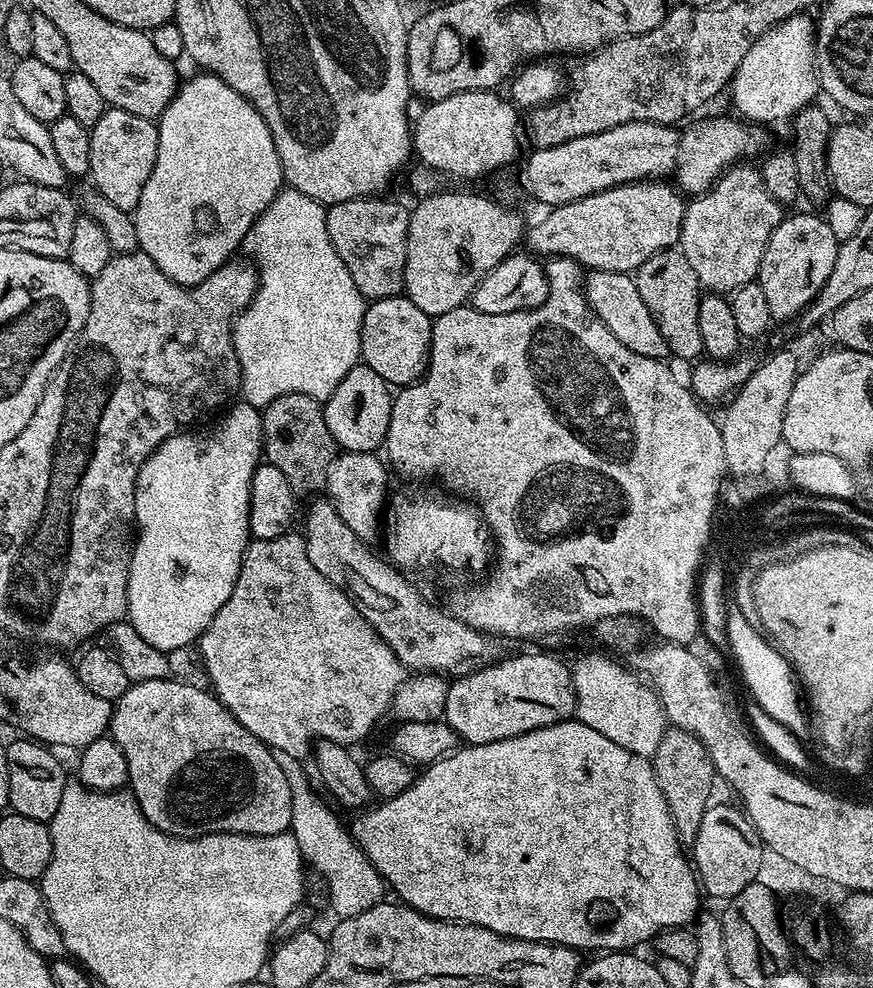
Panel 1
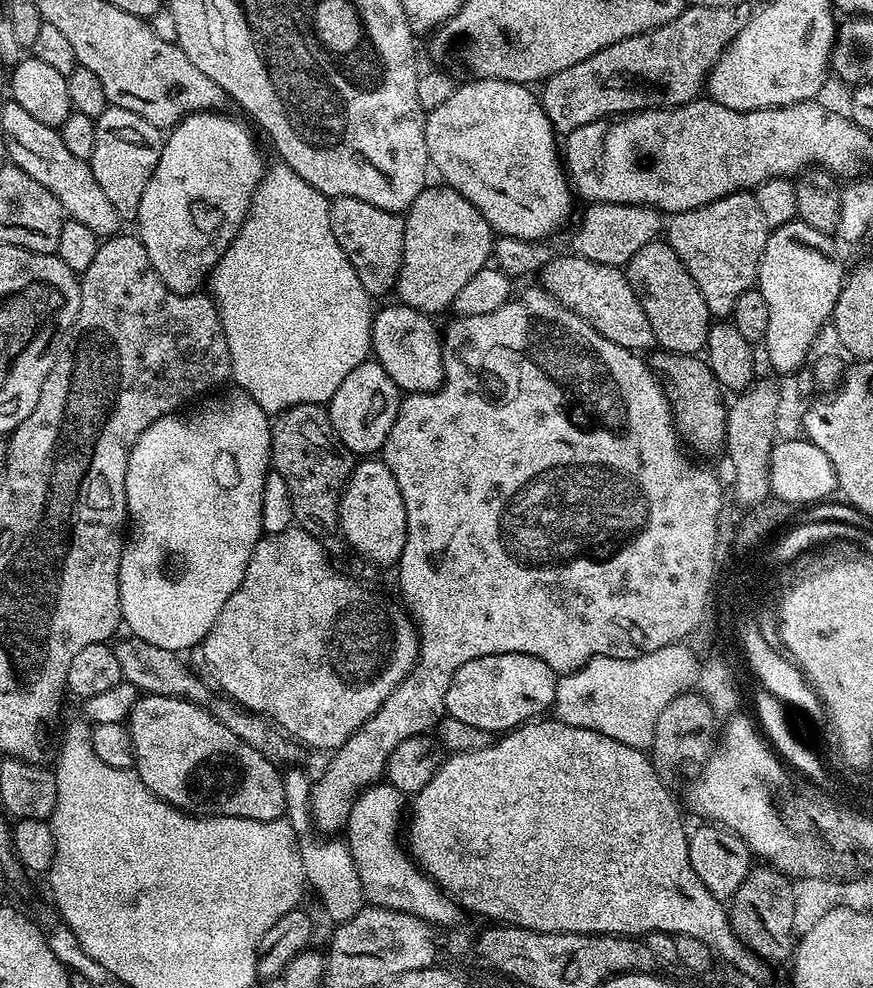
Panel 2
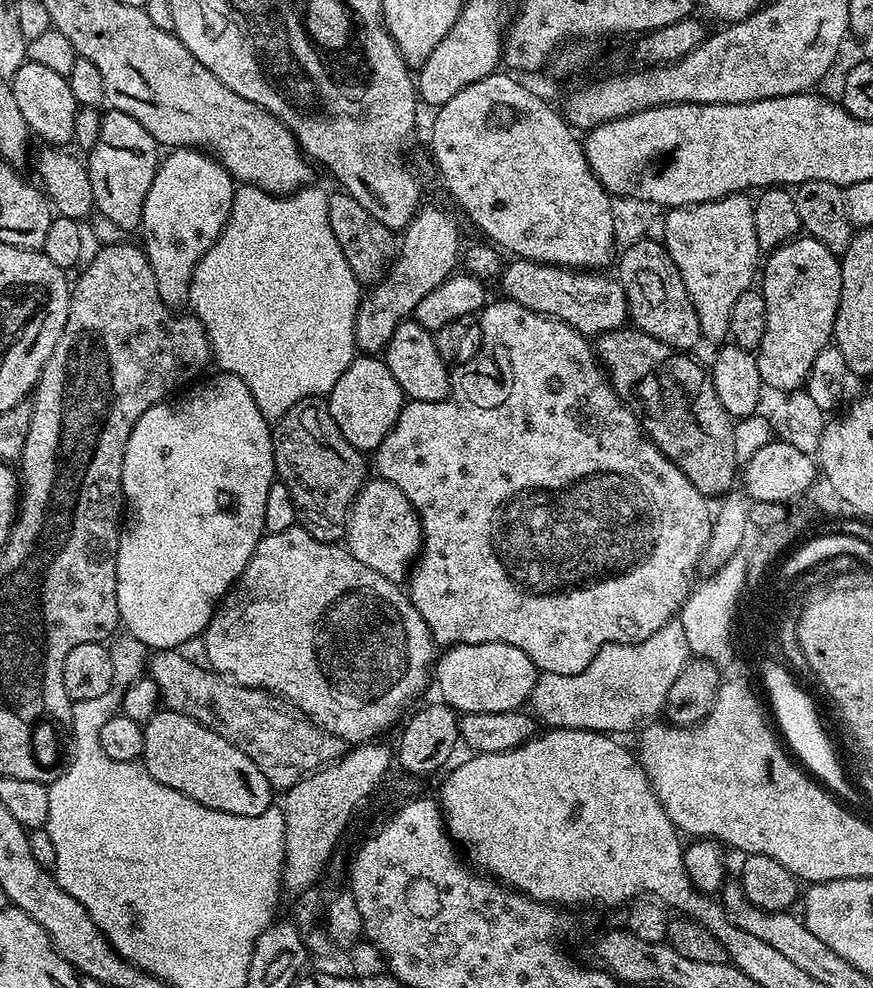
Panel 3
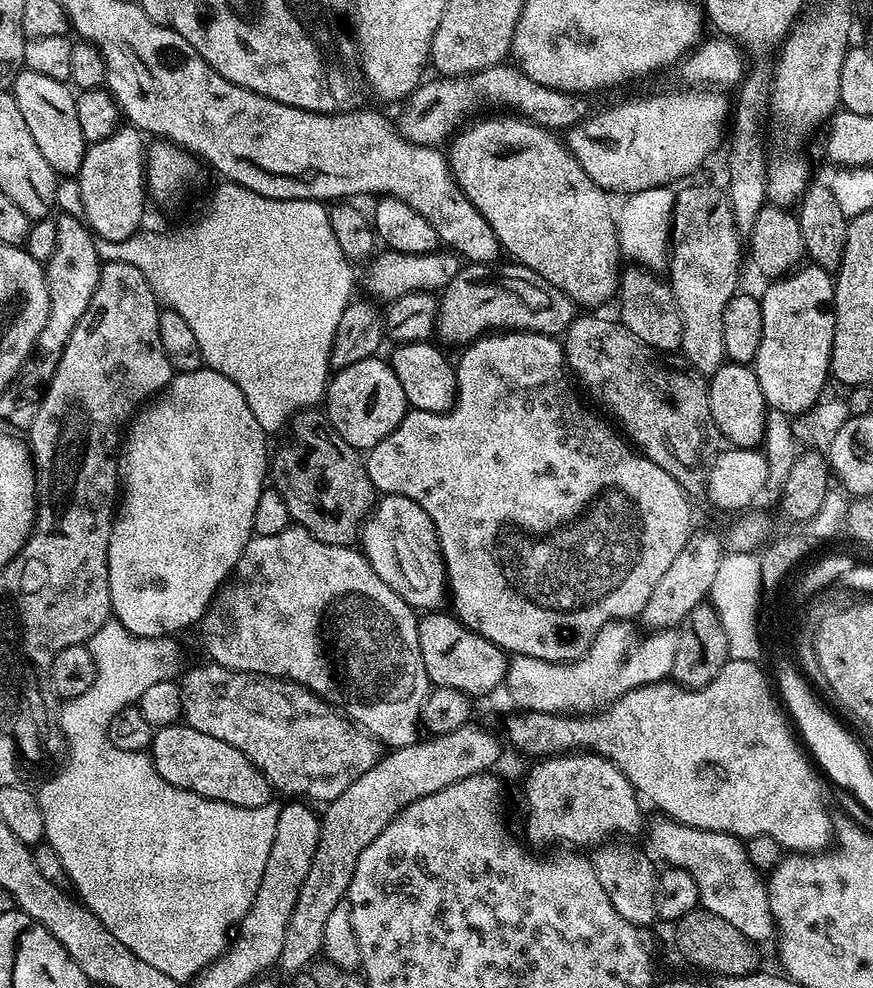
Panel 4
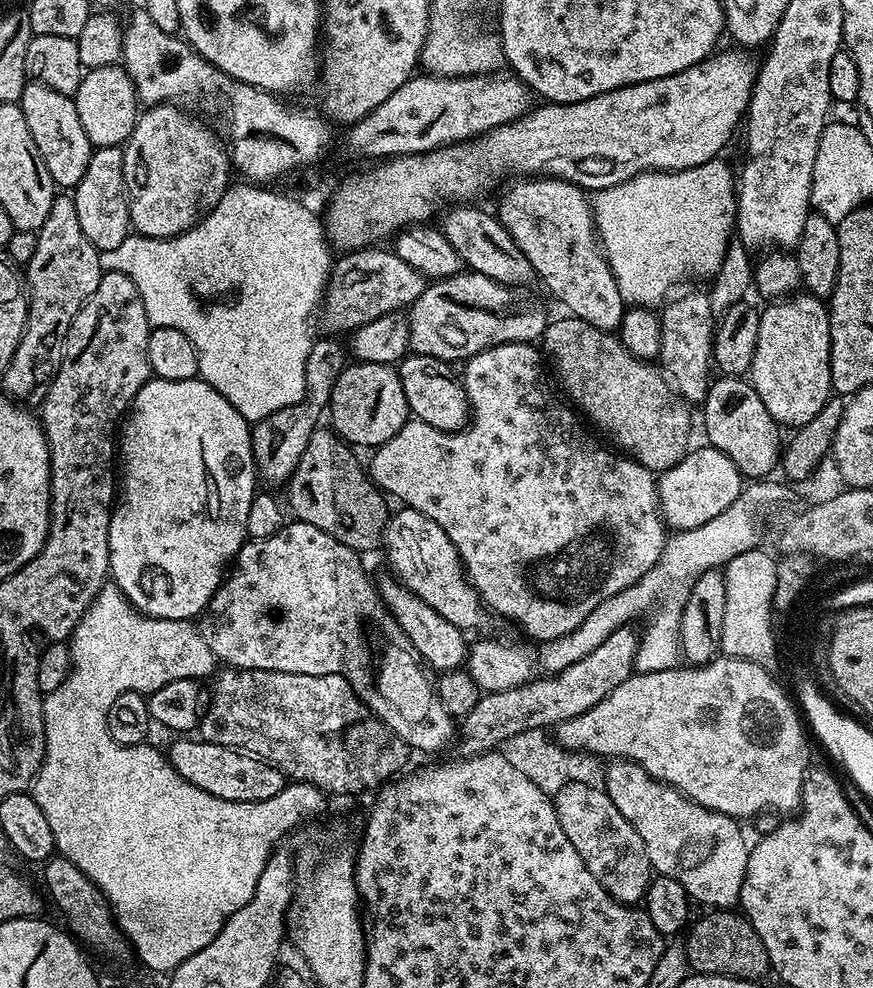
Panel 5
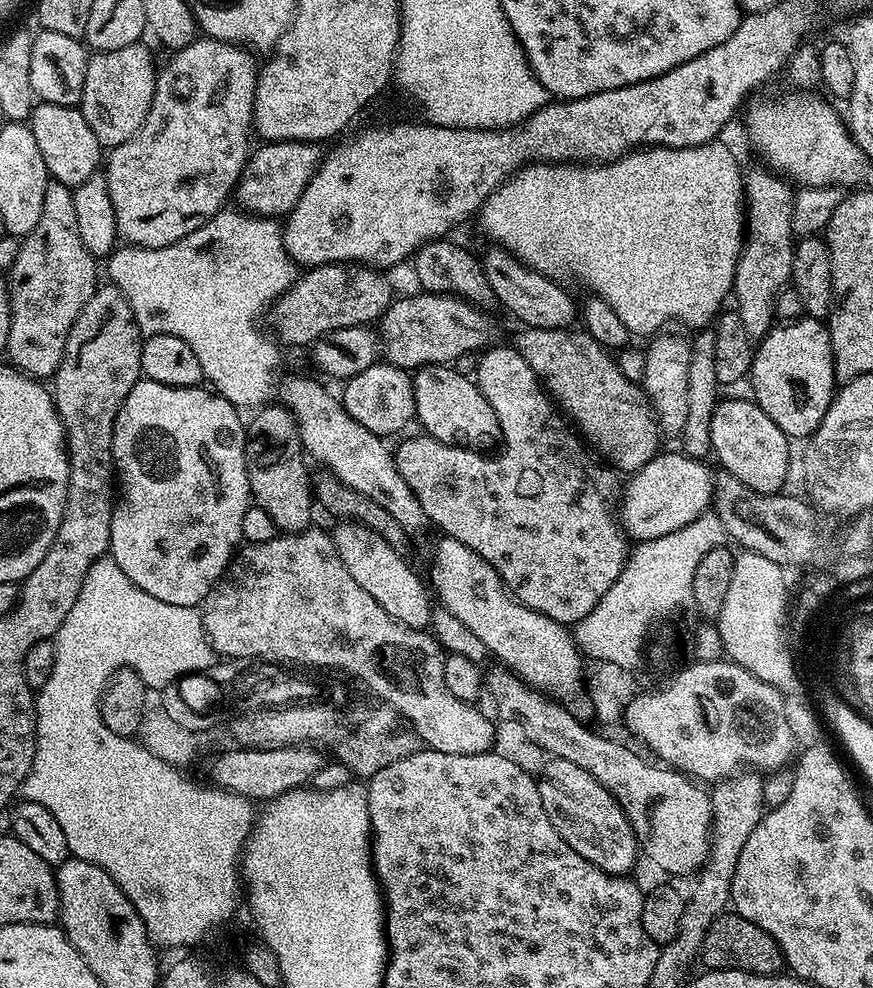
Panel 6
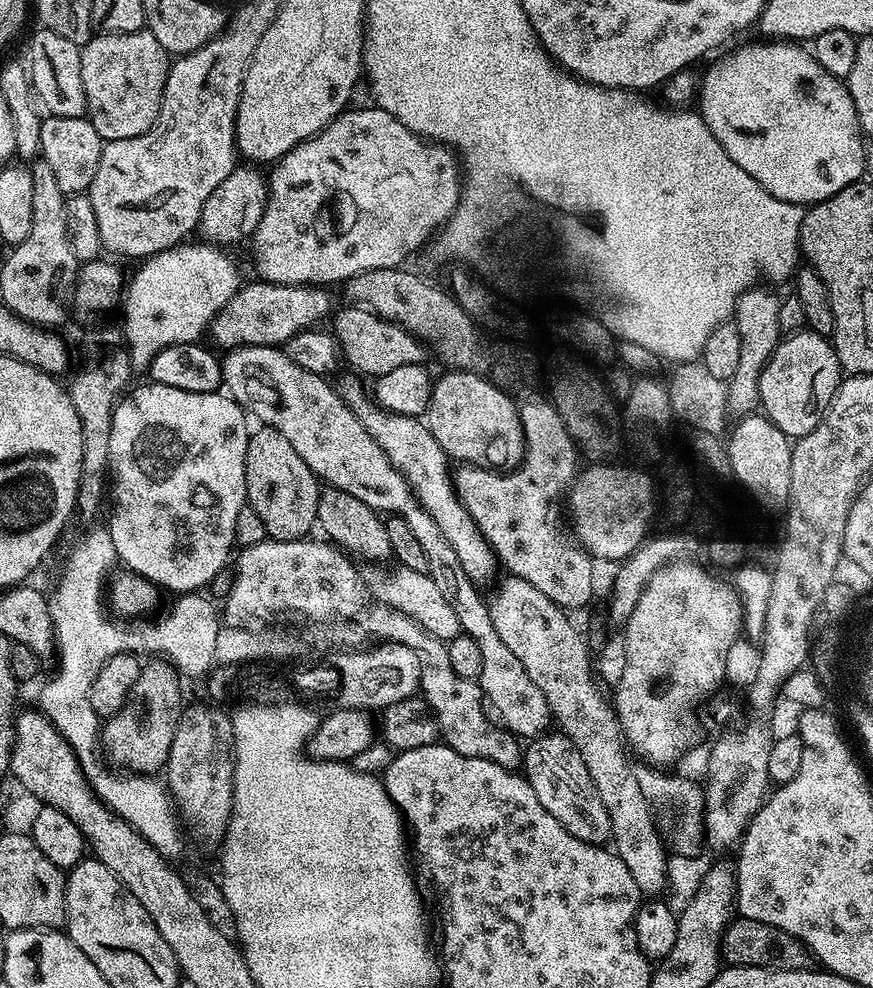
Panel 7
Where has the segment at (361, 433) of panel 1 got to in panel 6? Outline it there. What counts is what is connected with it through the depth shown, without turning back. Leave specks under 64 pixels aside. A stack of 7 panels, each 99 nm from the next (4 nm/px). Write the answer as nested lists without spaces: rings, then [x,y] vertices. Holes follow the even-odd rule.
[[[377,362],[362,370],[362,374],[354,374],[354,378],[343,381],[342,388],[342,403],[350,418],[354,418],[358,426],[364,426],[375,436],[389,438],[395,432],[402,431],[408,423],[413,423],[416,415],[414,386],[412,376],[405,369],[396,368],[387,362]]]

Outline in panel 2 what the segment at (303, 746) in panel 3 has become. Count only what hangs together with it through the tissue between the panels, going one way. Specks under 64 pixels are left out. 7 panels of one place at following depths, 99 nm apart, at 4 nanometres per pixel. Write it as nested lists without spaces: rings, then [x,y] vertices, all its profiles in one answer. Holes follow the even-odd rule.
[[[127,639],[115,645],[116,657],[122,666],[123,679],[135,686],[141,693],[150,696],[173,696],[179,700],[189,700],[195,704],[206,705],[213,716],[218,717],[227,728],[234,730],[234,734],[238,734],[242,742],[254,746],[254,750],[262,753],[267,760],[281,762],[280,760],[295,758],[297,745],[263,716],[257,716],[255,712],[241,708],[239,704],[220,694],[209,702],[207,686],[180,661],[183,659],[177,653],[162,650],[158,646],[150,646],[150,642],[145,640]]]

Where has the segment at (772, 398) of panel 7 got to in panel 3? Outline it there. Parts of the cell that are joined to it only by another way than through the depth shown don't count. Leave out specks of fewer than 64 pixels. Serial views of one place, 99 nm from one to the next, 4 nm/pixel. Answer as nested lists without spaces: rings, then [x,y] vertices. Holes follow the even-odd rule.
[[[807,234],[797,235],[794,240],[787,240],[780,248],[773,248],[767,253],[766,259],[762,264],[762,280],[764,276],[764,285],[762,291],[764,293],[764,301],[766,302],[766,334],[762,334],[762,342],[760,347],[755,349],[754,355],[758,362],[758,374],[760,375],[761,385],[777,387],[778,390],[785,392],[794,392],[805,387],[804,379],[807,381],[812,374],[812,367],[821,352],[829,347],[830,341],[833,339],[836,331],[836,315],[838,314],[838,306],[840,305],[840,295],[842,294],[842,270],[840,269],[840,260],[837,253],[826,250],[826,246],[822,246],[822,242],[818,242],[813,236]]]

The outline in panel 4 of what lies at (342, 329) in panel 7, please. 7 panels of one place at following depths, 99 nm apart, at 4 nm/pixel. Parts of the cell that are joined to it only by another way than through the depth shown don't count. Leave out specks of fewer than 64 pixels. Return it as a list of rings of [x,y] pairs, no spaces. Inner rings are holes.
[[[515,262],[491,264],[468,264],[460,273],[444,286],[438,296],[438,336],[448,344],[467,346],[493,330],[515,330],[517,332],[537,332],[559,337],[574,323],[578,306],[558,286],[550,286],[546,278],[534,274],[524,264]]]

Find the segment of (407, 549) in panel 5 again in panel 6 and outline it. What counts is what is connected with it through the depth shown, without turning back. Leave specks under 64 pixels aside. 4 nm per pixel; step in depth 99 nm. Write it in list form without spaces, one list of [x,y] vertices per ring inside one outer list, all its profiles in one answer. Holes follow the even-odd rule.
[[[446,535],[439,537],[440,541],[436,544],[436,549],[432,552],[432,565],[428,568],[427,579],[430,581],[431,591],[435,599],[441,600],[443,611],[454,614],[456,618],[480,642],[485,651],[492,653],[499,659],[506,668],[517,673],[518,676],[534,688],[554,697],[559,703],[564,705],[568,711],[576,715],[585,715],[590,705],[586,697],[586,684],[584,681],[585,669],[582,670],[583,655],[575,644],[575,639],[571,631],[560,624],[557,620],[534,611],[521,603],[505,587],[501,581],[501,576],[497,574],[492,566],[480,554],[475,554],[462,542]]]

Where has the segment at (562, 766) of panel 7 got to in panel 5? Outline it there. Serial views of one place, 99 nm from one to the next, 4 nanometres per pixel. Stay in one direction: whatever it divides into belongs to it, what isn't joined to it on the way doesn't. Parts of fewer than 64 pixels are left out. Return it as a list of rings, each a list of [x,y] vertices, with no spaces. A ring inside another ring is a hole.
[[[570,781],[554,795],[558,822],[570,838],[570,846],[578,850],[582,862],[598,878],[610,895],[623,904],[639,905],[654,879],[652,863],[638,838],[638,830],[618,814],[618,806],[610,802],[604,789],[592,789],[582,782]]]

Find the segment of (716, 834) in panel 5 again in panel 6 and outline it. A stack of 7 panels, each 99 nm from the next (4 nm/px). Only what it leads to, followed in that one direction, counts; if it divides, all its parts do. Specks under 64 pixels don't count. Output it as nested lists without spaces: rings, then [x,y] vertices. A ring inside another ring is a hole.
[[[496,666],[492,673],[487,673],[486,692],[496,703],[500,720],[518,722],[544,754],[580,766],[604,785],[627,813],[639,851],[648,855],[654,867],[672,876],[691,877],[699,873],[708,858],[708,843],[712,841],[712,797],[700,789],[703,787],[699,783],[663,763],[643,760],[634,749],[608,736],[591,732],[579,715],[504,666]]]

